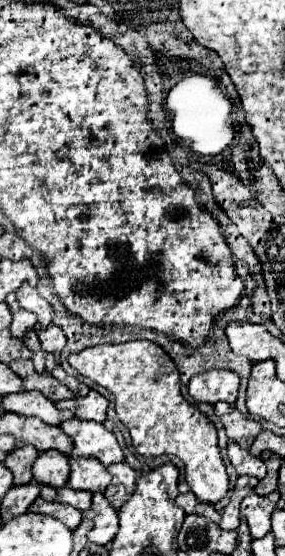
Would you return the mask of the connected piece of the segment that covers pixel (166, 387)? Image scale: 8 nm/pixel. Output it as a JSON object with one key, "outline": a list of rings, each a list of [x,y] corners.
{"outline":[[[149,340],[91,346],[71,354],[69,366],[115,396],[115,412],[141,456],[179,456],[185,464],[191,492],[203,504],[215,504],[227,494],[229,478],[217,446],[217,428],[197,406],[181,396],[179,372],[163,348]]]}

